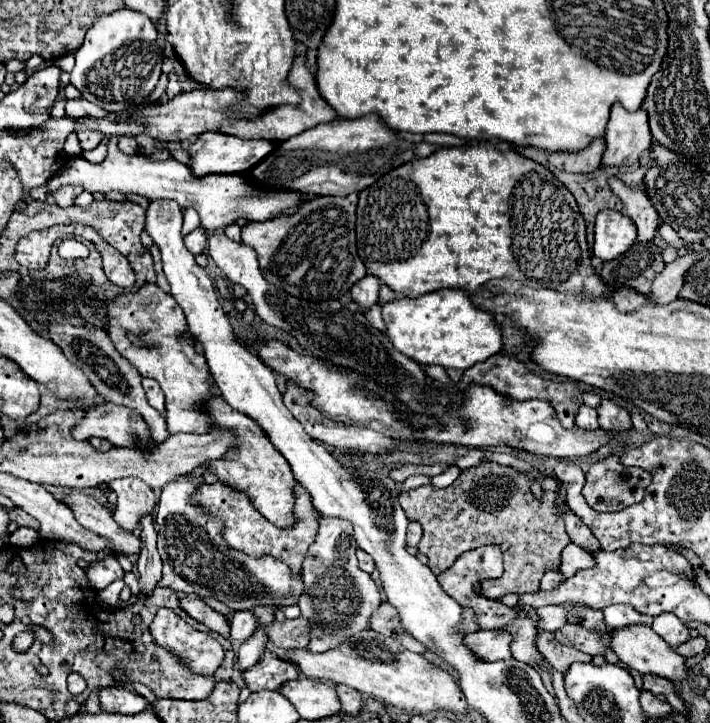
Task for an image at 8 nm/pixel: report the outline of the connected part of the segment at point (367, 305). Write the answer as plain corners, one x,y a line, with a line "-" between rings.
365,275
365,279
359,279
359,283
351,287
353,301
363,309
371,309
377,303
379,287
381,287
381,281
375,279
375,275

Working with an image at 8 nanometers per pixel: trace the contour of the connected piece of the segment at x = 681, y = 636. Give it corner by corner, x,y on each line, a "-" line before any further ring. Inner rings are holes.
671,613
657,615
651,627
653,627
653,629
657,631
657,635
659,635
661,639
665,639
667,645
673,647
673,649
689,639
689,629
685,627
685,623
683,623
681,619
677,619
675,615
671,615

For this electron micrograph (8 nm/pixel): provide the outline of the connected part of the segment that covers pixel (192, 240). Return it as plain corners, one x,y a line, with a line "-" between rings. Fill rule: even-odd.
195,229
185,237
185,247
189,249
191,255
199,255
205,253
207,247
207,235
203,233
203,229

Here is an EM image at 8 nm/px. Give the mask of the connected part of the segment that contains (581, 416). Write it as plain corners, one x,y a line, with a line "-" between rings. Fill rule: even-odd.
581,405
575,423
579,423
579,427
585,427
585,429
597,429
599,427
599,423
597,423
597,409

